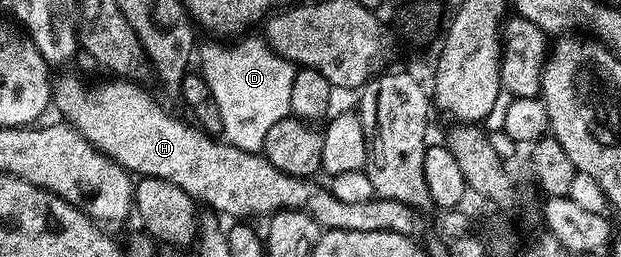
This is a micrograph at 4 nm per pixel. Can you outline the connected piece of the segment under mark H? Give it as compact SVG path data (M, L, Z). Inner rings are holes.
M77 77L56 78L51 89L51 101L62 113L64 120L73 128L78 129L103 155L107 155L115 163L124 167L130 175L142 177L158 177L167 179L167 183L175 183L175 187L183 187L194 202L203 201L212 212L224 215L229 219L253 219L278 213L280 209L302 209L317 220L322 230L338 229L339 231L391 231L404 237L413 237L421 225L422 214L416 209L407 207L395 199L383 199L373 196L367 203L343 203L335 199L327 187L321 189L313 179L292 177L279 171L261 153L248 153L239 147L222 143L201 129L188 129L177 117L172 117L147 90L133 79L108 79L94 89L88 89Z

